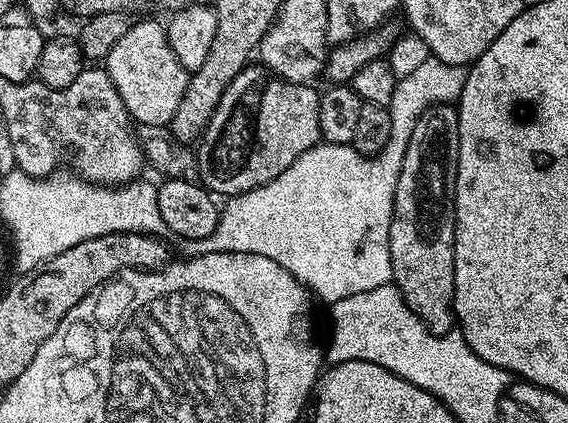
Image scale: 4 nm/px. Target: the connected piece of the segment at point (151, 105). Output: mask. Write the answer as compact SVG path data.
M153 20L132 21L129 32L125 32L125 36L121 36L121 40L109 48L105 69L109 80L113 80L113 88L117 88L117 96L121 96L121 104L125 104L132 123L139 126L167 126L173 120L173 112L177 112L181 105L181 96L185 96L189 72L177 60L177 56L173 56L164 23L149 21Z

